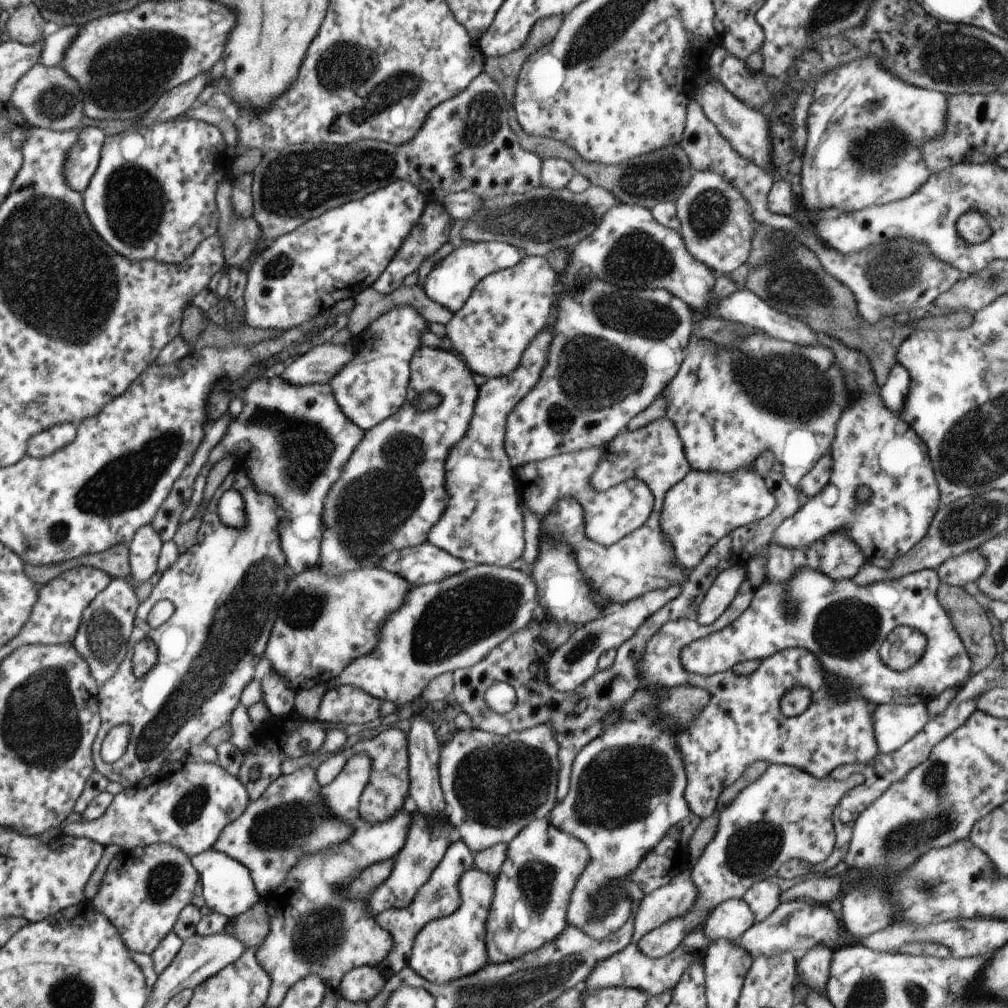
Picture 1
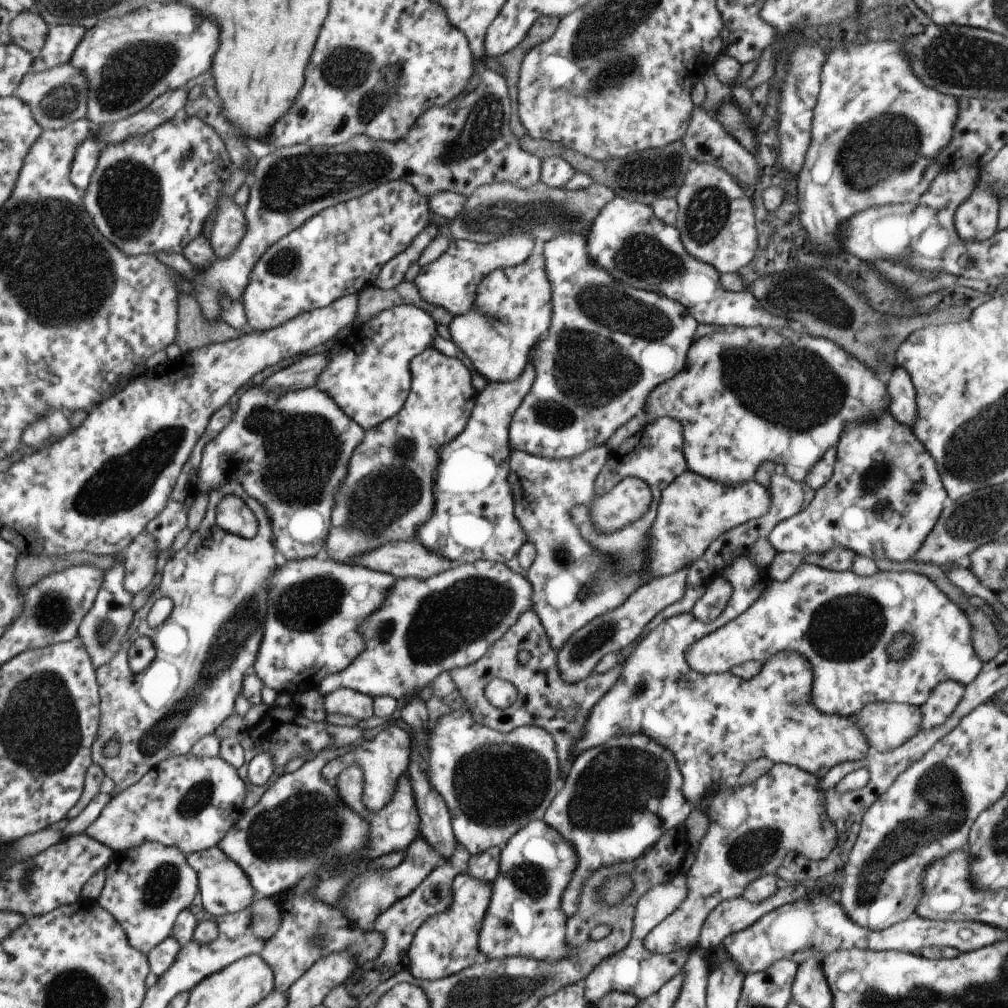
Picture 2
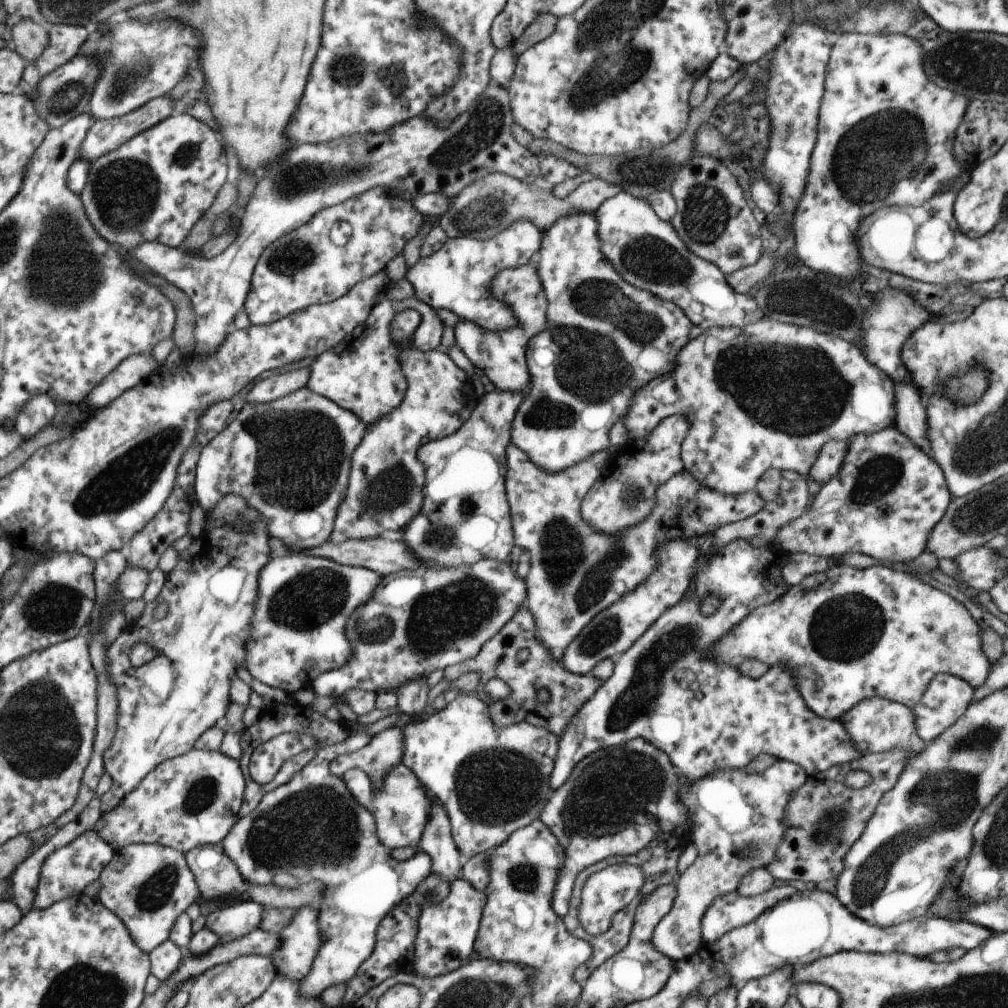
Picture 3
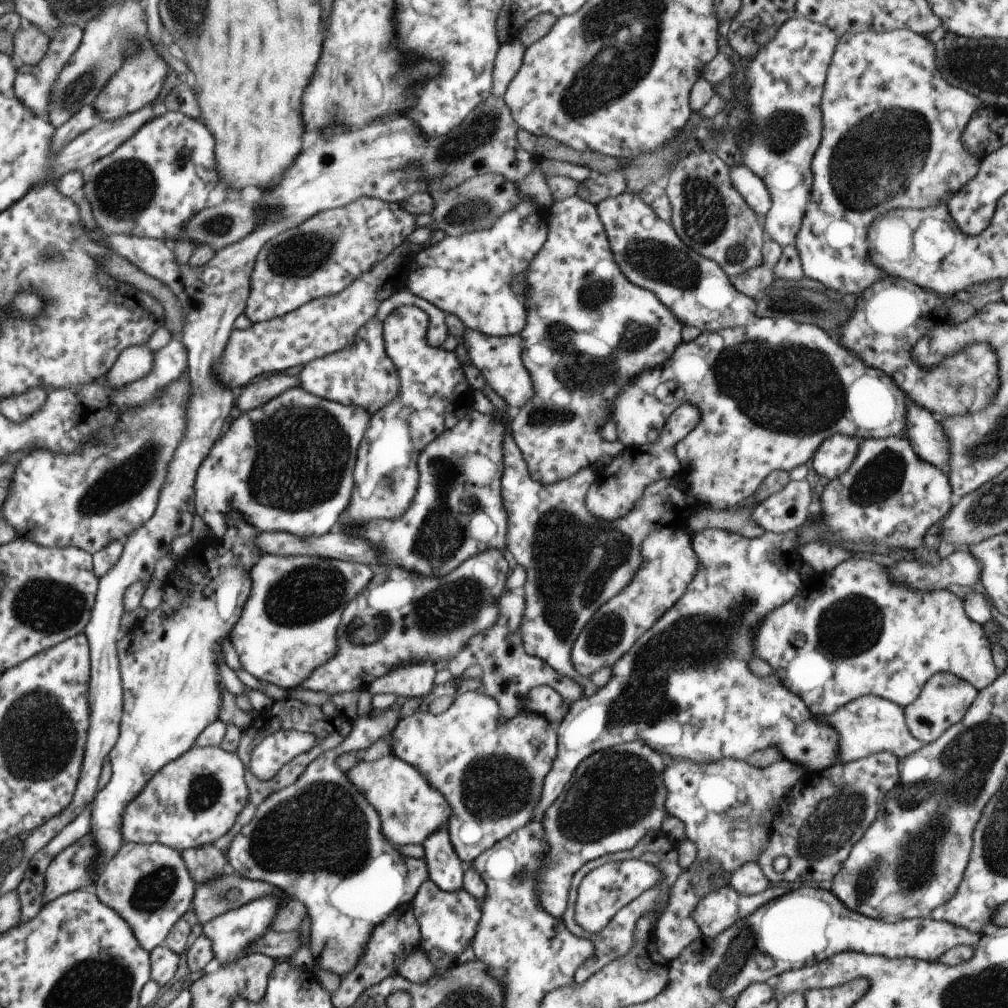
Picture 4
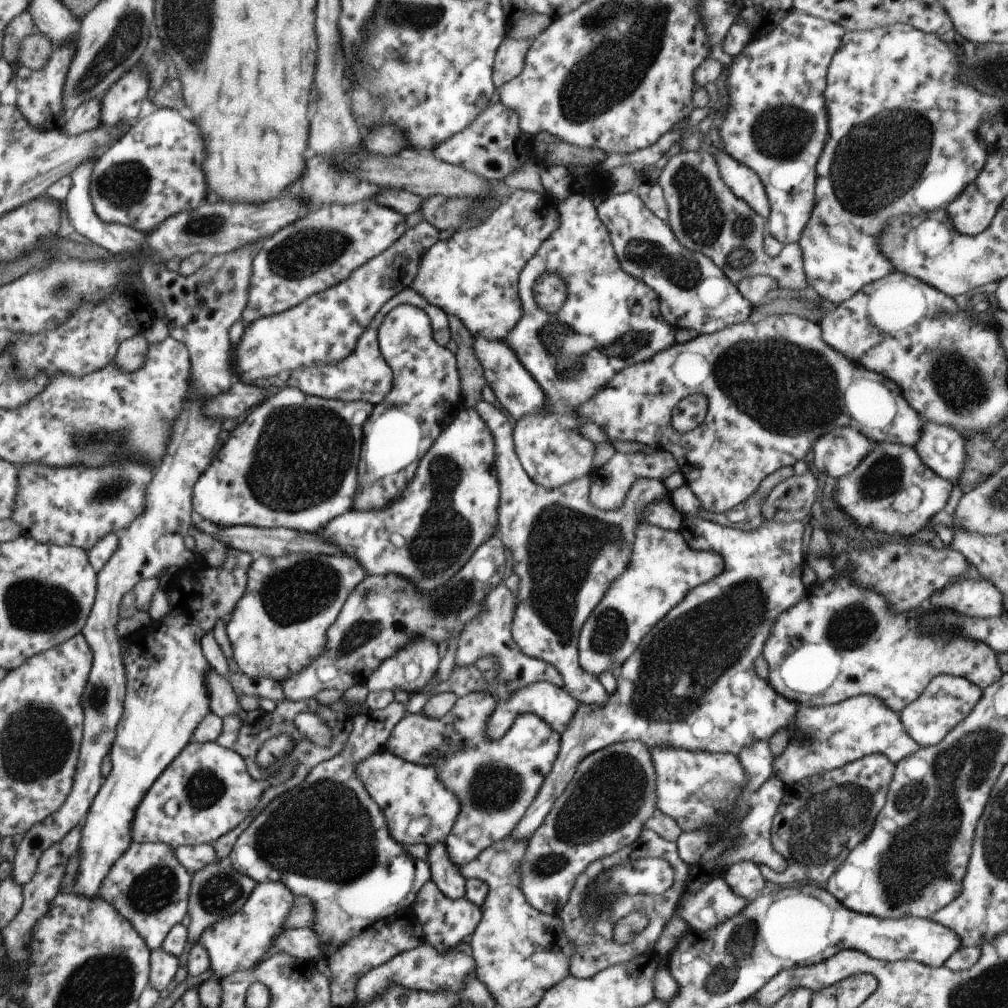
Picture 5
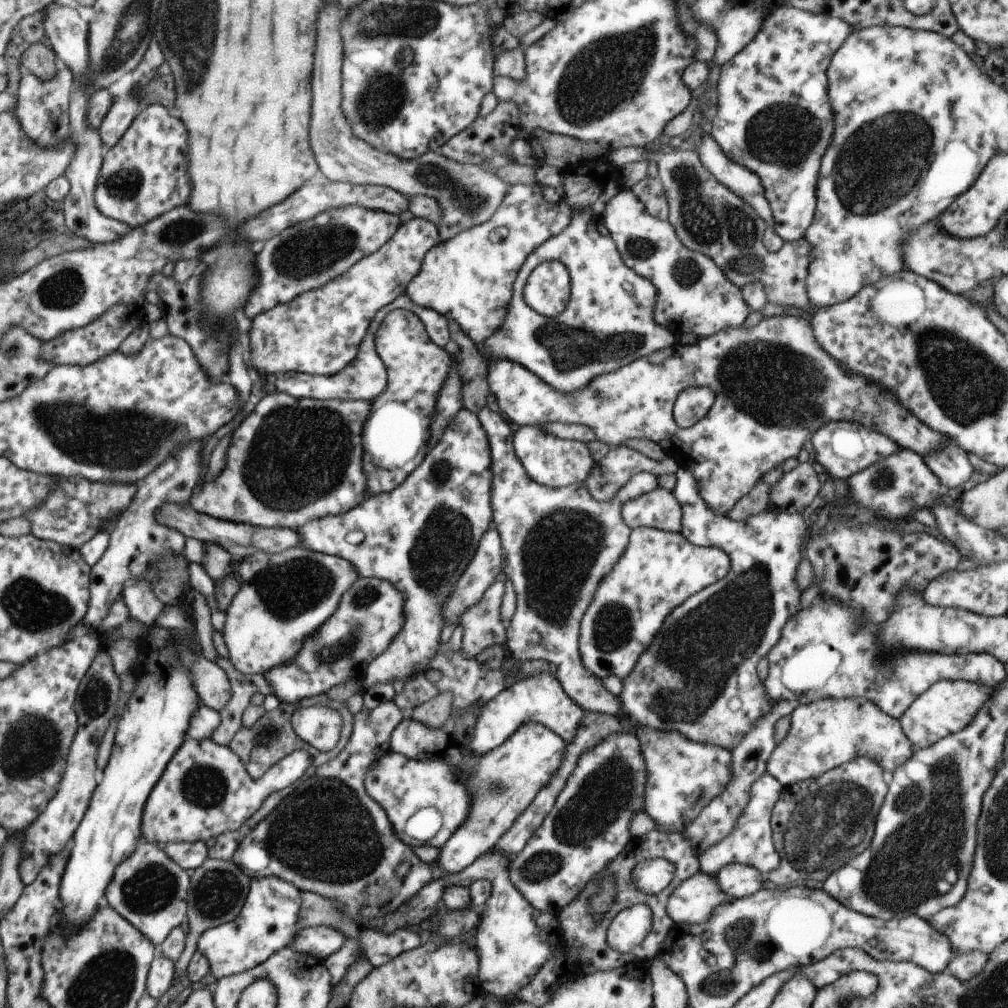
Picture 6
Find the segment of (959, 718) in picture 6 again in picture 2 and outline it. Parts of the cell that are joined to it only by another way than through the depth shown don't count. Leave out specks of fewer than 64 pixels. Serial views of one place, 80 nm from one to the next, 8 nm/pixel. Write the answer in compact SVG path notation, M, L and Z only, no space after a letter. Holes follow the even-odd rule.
M943 681L934 686L927 700L919 707L921 711L921 729L930 729L947 720L960 702L964 685L957 681Z

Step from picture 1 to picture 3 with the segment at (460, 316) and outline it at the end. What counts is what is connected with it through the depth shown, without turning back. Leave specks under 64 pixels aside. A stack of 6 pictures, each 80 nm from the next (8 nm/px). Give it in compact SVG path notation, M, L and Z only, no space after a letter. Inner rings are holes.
M537 258L529 260L523 266L503 269L493 276L490 282L490 295L498 301L508 304L516 325L504 331L491 332L481 328L473 321L461 320L454 324L454 344L459 346L467 360L486 381L488 387L500 391L526 392L530 376L525 360L528 340L544 329L547 301L541 281L537 274Z

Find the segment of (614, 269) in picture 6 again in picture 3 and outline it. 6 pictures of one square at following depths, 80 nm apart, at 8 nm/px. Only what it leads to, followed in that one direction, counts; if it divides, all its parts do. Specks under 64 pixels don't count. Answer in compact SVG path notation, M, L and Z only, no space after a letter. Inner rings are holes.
M576 213L575 215L563 217L544 232L539 250L536 254L538 264L537 274L547 301L545 311L546 321L544 329L539 334L531 337L526 344L524 355L530 382L510 424L510 443L519 448L520 451L523 451L529 457L529 460L533 461L533 464L539 465L544 471L562 471L573 466L573 464L577 464L580 460L587 458L590 454L605 451L607 456L615 451L617 447L611 446L609 441L610 428L628 411L629 405L632 402L632 396L642 386L672 371L676 363L676 354L689 340L687 336L689 336L689 330L694 325L686 318L683 311L676 304L661 300L649 291L644 291L643 289L638 289L627 284L613 270L608 260L599 252L600 244L597 240L596 226L597 223L593 213Z

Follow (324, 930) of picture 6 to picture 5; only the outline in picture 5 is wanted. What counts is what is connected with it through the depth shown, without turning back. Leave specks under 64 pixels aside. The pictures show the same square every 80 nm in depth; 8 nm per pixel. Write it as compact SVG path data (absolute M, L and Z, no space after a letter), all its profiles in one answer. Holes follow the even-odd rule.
M309 927L283 929L280 935L274 938L274 943L267 949L267 953L267 956L283 953L305 961L324 958L324 953L320 951L320 944Z

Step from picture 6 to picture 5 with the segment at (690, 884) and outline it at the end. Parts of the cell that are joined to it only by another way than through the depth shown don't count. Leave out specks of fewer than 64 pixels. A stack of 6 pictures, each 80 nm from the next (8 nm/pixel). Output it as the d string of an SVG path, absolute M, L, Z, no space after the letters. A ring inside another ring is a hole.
M717 877L694 893L683 892L676 903L675 913L690 928L705 932L735 916L748 902L733 893L723 878Z

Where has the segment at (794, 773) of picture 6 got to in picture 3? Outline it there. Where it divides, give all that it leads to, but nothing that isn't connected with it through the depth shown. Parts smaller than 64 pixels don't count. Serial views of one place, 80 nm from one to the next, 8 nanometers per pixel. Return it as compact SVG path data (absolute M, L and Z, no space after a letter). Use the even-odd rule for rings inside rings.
M877 697L863 699L838 719L844 724L850 741L862 752L862 756L865 753L884 753L893 749L909 749L916 754L926 744L918 737L911 708L895 701Z

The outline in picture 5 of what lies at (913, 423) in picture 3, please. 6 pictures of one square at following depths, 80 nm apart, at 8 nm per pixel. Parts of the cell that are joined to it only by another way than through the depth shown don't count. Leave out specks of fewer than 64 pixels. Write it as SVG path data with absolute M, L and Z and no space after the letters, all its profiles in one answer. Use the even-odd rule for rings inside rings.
M923 421L913 450L937 476L956 484L964 461L962 436L950 426Z

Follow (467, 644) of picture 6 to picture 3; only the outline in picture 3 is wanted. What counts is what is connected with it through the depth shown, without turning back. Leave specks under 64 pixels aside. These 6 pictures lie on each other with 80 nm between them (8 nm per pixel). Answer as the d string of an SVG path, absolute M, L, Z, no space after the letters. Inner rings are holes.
M522 604L520 609L497 631L486 643L481 645L476 657L467 659L452 667L444 668L444 678L448 681L455 680L466 672L479 674L479 681L473 694L484 702L488 709L488 717L492 725L503 728L512 724L526 722L548 730L559 740L565 732L566 726L573 715L587 702L595 691L601 686L591 673L586 675L574 675L566 671L548 653L546 646L536 637L534 633L534 620L529 609ZM527 648L528 658L525 663L517 662L517 650ZM492 678L503 679L510 688L510 695L503 700L494 701L484 691L484 684ZM545 689L548 692L548 702L538 703L537 691Z

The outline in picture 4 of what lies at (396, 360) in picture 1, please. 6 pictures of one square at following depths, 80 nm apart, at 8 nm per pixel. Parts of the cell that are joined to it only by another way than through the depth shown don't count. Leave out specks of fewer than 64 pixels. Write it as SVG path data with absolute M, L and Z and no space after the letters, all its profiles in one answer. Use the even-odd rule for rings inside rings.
M403 289L381 301L375 314L363 326L360 326L356 334L353 335L352 342L342 350L304 364L303 369L297 374L299 386L319 398L342 405L359 407L369 416L388 405L398 395L399 381L395 367L384 351L381 325L390 312L405 305L416 306L425 312L428 316L425 331L426 343L430 347L440 347L448 335L444 312L430 302Z

